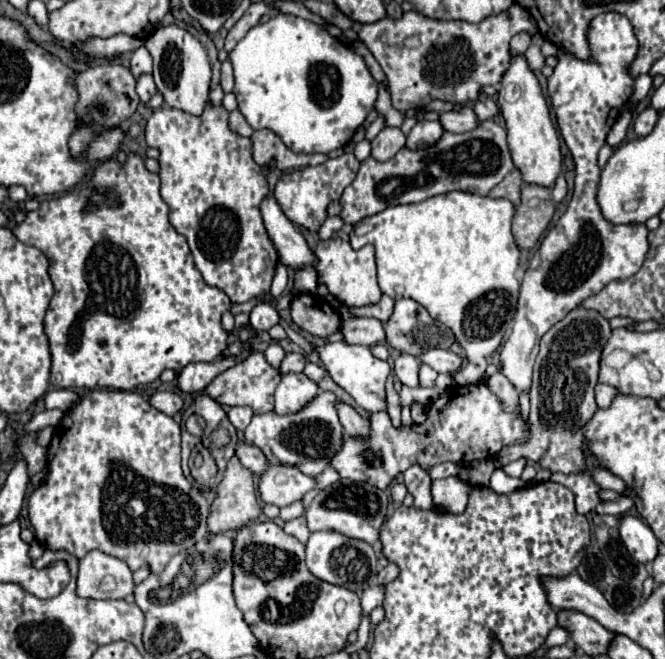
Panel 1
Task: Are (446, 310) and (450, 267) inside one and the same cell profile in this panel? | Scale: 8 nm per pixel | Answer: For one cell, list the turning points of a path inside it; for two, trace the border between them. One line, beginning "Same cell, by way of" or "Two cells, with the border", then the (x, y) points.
Same cell, by way of (446, 289)

